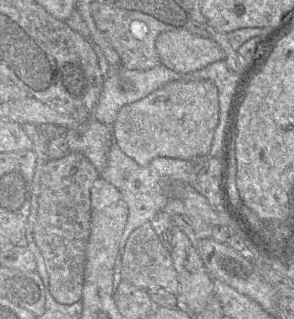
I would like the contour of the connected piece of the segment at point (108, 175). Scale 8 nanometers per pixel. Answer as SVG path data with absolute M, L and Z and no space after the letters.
M114 142L109 149L106 168L101 172L100 177L119 190L128 207L127 221L121 235L118 252L123 252L133 230L149 222L159 211L163 211L169 200L167 193L169 183L182 182L193 185L196 174L194 162L177 158L157 157L147 166L140 166Z

